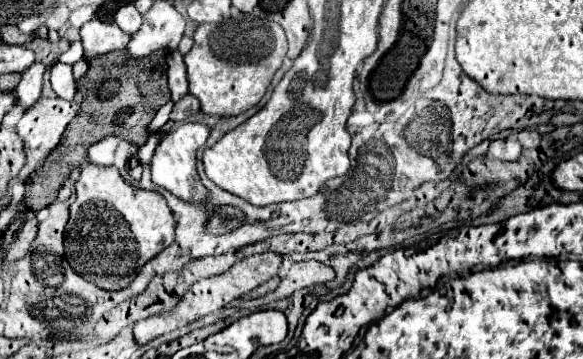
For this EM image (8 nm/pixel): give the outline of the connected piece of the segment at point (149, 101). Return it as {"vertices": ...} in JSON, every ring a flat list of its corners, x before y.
{"vertices":[[155,51,141,59,123,61,119,53,109,53,109,57,97,57,89,61,89,71,77,79,77,91,83,95,81,109,77,117,65,129,61,145,49,153,43,167,29,175,25,181,25,199,23,203,31,211,39,211,55,201,57,191,71,175,71,167,81,167,87,159,87,149,101,141,103,137,117,135,125,137,127,141,141,147,147,141,147,127,161,105,169,101,169,87,167,87,167,63,165,51]]}

